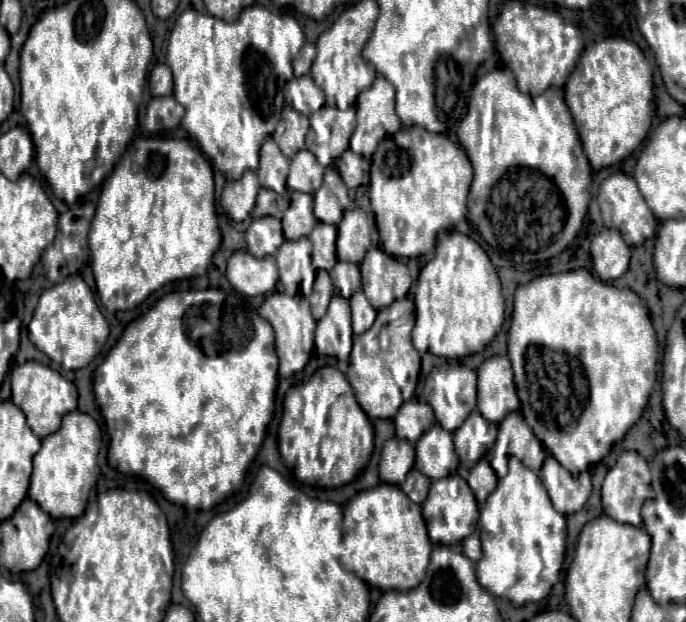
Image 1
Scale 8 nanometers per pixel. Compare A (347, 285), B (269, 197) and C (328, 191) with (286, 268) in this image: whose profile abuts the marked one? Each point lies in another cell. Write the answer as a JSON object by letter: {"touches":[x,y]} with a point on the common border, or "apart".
{"A":"apart","B":"apart","C":"apart"}

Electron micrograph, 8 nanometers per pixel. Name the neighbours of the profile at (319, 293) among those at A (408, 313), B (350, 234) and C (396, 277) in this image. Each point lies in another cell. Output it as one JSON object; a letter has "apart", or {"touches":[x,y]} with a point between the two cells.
{"A":"apart","B":"apart","C":"apart"}

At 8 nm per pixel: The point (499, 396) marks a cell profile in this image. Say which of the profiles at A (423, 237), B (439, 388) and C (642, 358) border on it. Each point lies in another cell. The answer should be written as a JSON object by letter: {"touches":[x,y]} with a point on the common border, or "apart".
{"A":"apart","B":{"touches":[476,390]},"C":{"touches":[514,381]}}

